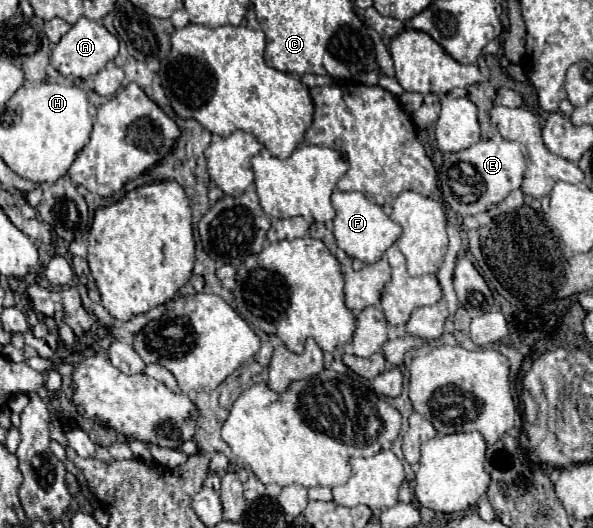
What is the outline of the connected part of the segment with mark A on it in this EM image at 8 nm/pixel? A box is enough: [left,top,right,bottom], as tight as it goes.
[50,18,119,78]

